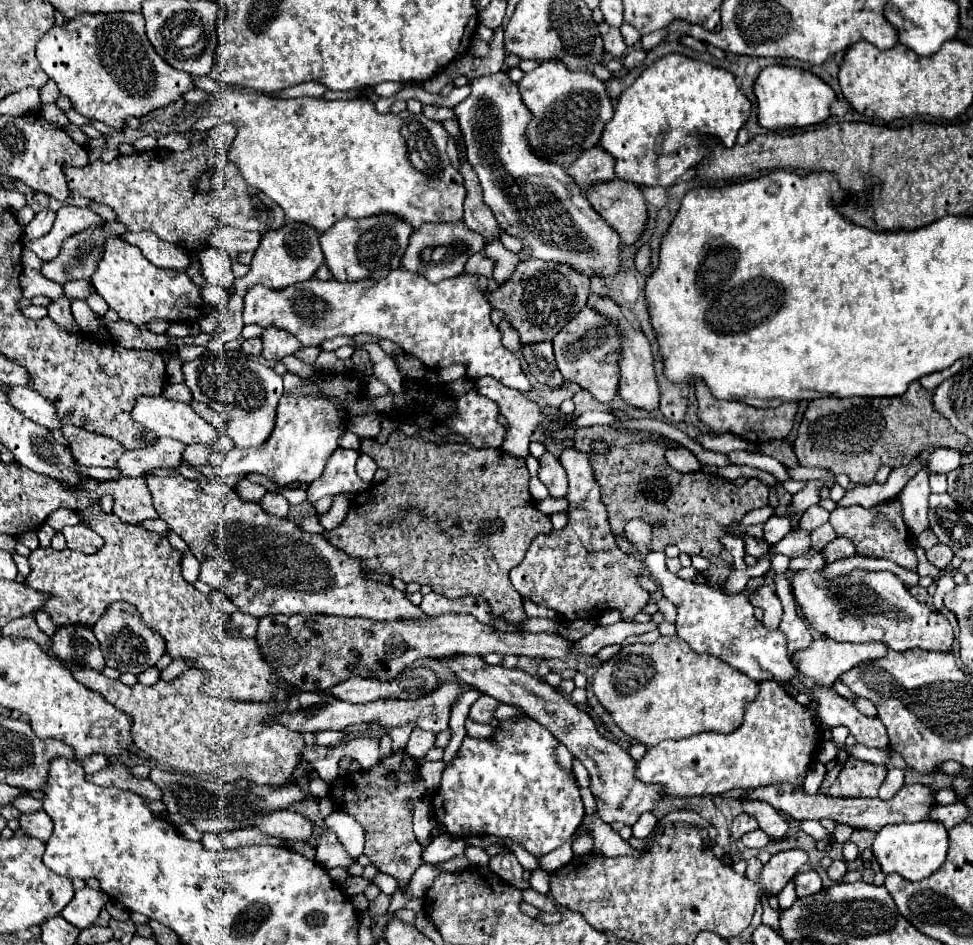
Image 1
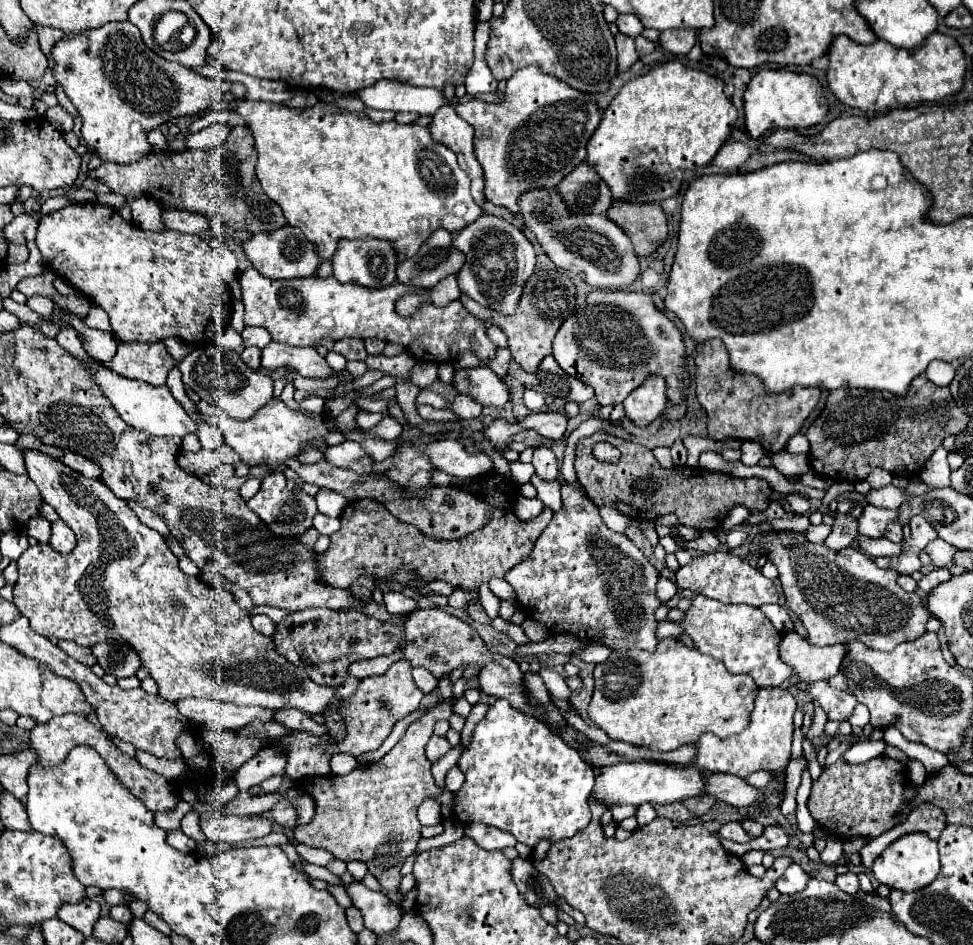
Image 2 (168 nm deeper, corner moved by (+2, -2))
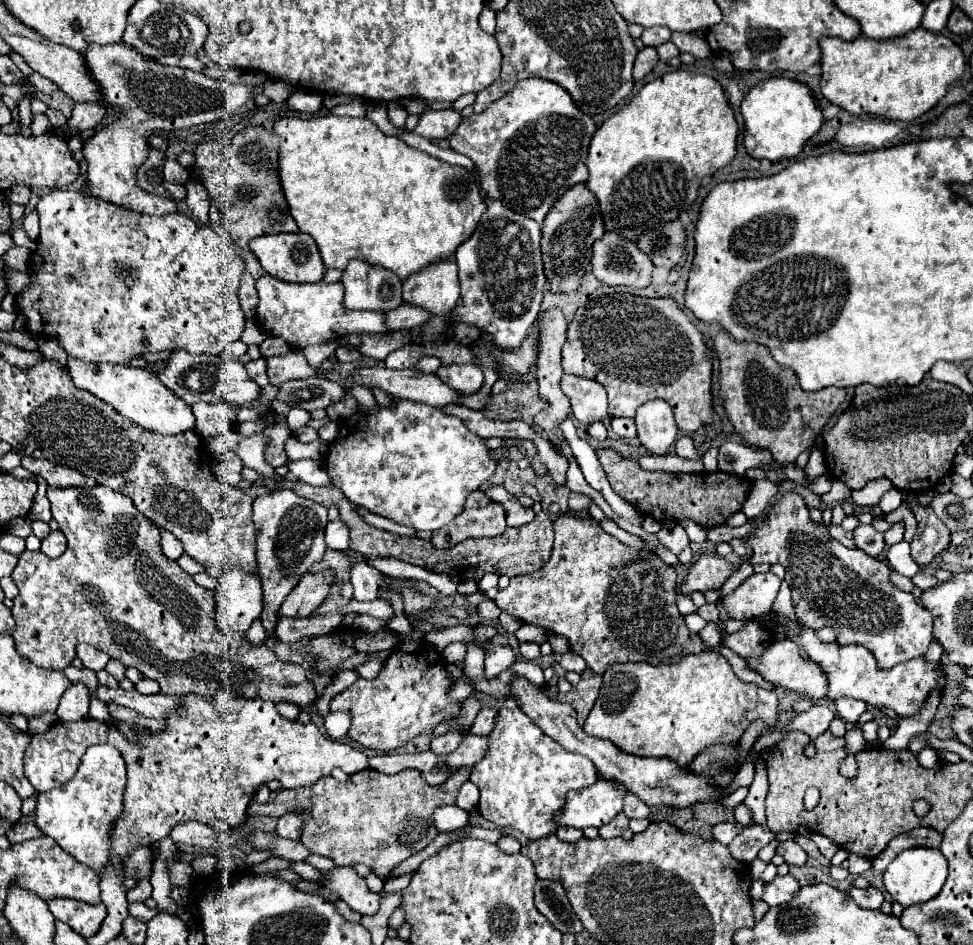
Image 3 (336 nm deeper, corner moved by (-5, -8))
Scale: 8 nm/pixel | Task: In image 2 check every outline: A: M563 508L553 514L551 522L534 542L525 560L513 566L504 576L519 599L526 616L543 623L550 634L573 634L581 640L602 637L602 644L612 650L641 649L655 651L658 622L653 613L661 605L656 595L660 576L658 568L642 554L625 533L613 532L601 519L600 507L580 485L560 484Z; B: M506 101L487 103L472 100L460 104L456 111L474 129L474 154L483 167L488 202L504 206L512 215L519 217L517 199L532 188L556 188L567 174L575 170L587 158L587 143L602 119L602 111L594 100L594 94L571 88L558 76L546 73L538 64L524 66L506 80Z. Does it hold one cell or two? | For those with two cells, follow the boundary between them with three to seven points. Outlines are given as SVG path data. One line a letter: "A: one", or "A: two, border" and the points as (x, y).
A: one
B: one

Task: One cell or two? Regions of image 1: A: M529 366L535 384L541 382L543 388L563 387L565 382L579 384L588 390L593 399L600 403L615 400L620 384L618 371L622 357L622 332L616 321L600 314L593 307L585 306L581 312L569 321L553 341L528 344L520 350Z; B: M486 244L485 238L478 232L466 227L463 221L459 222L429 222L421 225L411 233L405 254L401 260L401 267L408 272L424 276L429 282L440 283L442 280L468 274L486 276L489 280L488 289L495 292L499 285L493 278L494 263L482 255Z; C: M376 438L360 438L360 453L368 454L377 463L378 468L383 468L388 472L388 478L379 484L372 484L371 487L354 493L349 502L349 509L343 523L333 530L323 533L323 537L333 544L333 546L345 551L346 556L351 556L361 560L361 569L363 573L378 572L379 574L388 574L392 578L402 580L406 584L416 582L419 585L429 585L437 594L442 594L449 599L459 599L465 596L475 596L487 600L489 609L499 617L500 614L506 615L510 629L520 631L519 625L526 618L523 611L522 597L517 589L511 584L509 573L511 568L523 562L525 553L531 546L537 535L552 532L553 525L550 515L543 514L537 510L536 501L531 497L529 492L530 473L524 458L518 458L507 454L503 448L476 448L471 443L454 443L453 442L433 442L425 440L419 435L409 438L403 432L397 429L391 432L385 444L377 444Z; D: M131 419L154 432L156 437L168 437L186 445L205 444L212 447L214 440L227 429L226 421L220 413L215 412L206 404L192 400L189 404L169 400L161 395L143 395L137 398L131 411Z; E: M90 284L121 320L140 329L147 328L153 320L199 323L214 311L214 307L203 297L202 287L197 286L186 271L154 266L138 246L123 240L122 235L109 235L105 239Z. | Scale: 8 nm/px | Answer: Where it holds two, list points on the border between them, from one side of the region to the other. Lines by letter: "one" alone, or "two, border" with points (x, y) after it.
A: two, border (552, 341), (551, 345), (557, 369), (566, 381)
B: two, border (481, 253), (477, 252), (466, 260), (463, 272)
C: one
D: two, border (190, 404), (190, 407), (197, 414), (220, 432)
E: one

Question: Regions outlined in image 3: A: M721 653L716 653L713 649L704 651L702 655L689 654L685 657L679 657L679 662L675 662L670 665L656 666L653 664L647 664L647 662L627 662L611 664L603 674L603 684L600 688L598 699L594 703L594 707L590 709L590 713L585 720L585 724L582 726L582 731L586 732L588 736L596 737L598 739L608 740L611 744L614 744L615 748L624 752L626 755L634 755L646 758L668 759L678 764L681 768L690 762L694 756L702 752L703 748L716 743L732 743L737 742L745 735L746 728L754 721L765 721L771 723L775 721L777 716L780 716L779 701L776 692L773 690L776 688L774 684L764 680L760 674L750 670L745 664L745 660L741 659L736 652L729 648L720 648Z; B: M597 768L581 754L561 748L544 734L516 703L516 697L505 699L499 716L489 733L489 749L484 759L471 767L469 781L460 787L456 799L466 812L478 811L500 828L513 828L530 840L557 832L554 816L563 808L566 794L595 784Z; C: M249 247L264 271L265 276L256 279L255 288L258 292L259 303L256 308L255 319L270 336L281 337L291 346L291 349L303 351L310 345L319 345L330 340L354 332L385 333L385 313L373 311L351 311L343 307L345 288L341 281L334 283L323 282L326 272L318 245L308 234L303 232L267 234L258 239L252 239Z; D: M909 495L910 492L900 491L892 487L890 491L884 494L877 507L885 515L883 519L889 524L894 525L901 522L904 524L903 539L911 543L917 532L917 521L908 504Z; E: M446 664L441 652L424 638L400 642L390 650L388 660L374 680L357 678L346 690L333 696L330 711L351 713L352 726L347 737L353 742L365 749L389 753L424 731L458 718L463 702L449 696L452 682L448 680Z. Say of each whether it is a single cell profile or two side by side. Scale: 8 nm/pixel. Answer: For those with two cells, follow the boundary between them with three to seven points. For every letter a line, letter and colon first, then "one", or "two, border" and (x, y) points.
A: two, border (719, 653), (741, 679), (772, 691)
B: two, border (469, 781), (474, 784), (479, 792), (477, 809)
C: two, border (266, 273), (283, 281), (322, 281)
D: two, border (901, 491), (900, 503), (895, 509), (885, 515)
E: one

